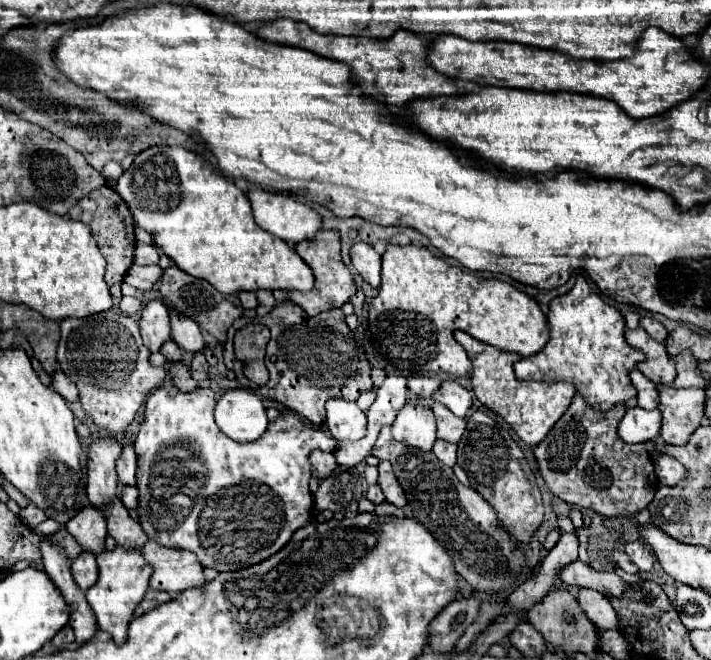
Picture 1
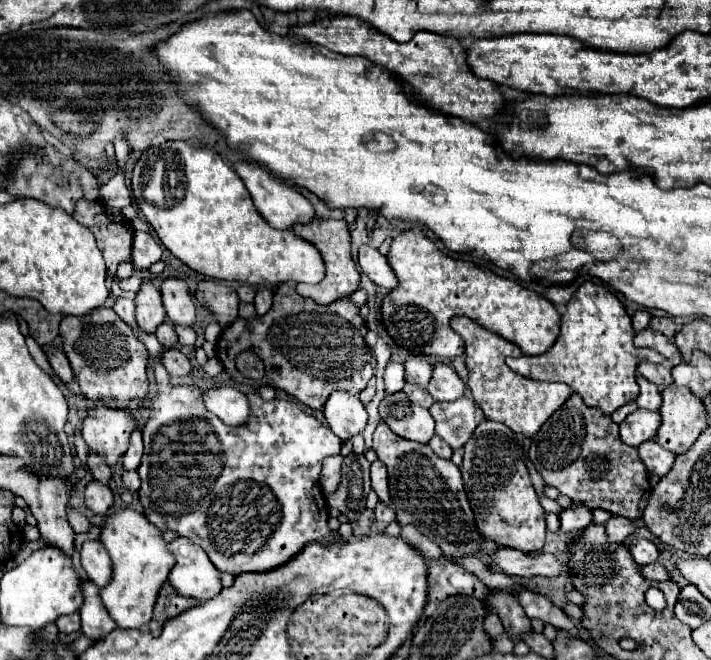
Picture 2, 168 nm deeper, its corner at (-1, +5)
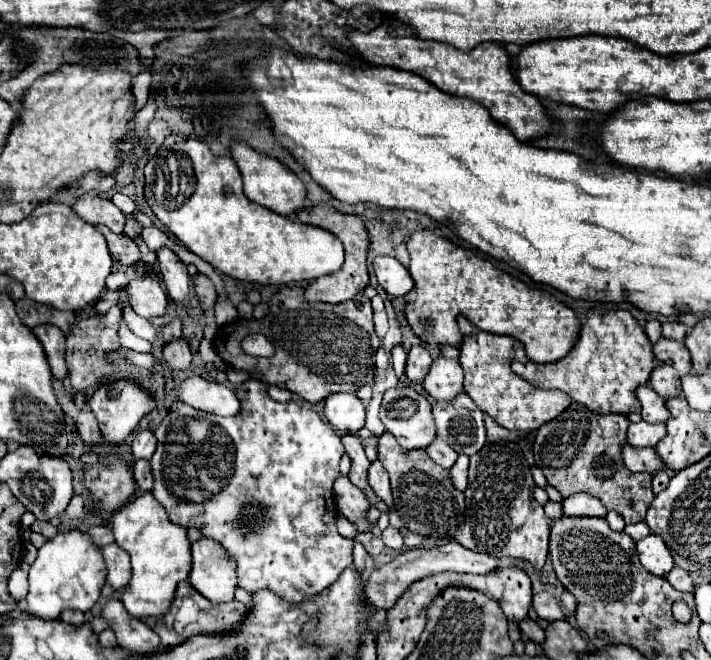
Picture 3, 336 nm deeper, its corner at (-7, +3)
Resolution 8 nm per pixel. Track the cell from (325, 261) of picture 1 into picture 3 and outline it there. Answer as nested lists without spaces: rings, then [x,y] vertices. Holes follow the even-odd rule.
[[[323,204],[323,206],[313,206],[309,210],[299,210],[297,212],[299,222],[303,224],[311,224],[317,228],[323,228],[327,232],[331,232],[335,238],[339,238],[343,242],[345,248],[345,264],[339,272],[335,272],[333,276],[327,278],[319,278],[315,282],[309,284],[309,288],[305,290],[305,300],[309,302],[329,302],[329,304],[339,304],[345,300],[351,300],[355,294],[363,292],[365,286],[369,284],[369,274],[367,274],[367,246],[369,246],[369,238],[367,238],[367,230],[363,226],[363,222],[357,216],[343,216],[341,212],[337,212],[333,206]]]

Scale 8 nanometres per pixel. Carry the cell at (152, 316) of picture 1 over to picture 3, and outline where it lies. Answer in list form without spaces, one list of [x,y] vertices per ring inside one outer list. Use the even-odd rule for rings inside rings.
[[[139,278],[127,284],[129,286],[129,304],[145,320],[163,316],[167,310],[167,294],[155,278]]]

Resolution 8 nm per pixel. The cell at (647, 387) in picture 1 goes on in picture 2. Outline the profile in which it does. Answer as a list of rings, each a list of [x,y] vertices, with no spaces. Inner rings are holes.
[[[637,376],[637,384],[639,384],[639,396],[637,396],[637,406],[645,408],[645,410],[659,410],[661,408],[661,392],[655,384],[651,384],[649,380],[645,380],[643,376]]]

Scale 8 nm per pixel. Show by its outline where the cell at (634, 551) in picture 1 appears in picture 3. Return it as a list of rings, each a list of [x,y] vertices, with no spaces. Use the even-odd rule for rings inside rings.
[[[649,534],[637,542],[639,562],[653,574],[665,576],[673,568],[673,556],[657,534]]]

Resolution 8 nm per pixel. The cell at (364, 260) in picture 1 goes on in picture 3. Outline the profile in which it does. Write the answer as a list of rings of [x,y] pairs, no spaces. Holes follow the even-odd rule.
[[[389,256],[375,258],[373,260],[373,270],[375,270],[379,286],[385,292],[389,292],[391,296],[403,296],[413,288],[411,274],[395,258],[389,258]]]

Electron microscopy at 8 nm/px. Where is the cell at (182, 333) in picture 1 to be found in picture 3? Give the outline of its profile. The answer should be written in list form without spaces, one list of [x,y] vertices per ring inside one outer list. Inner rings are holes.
[[[169,248],[159,250],[157,260],[159,260],[163,282],[167,286],[169,300],[177,306],[187,308],[189,306],[189,296],[191,296],[191,284],[189,284],[189,274],[185,270],[185,264]]]

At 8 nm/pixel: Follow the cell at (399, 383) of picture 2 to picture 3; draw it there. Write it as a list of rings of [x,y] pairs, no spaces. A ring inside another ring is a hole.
[[[395,346],[395,348],[393,348],[393,352],[391,352],[391,356],[393,356],[393,364],[395,364],[395,374],[397,374],[397,378],[401,378],[401,376],[405,374],[407,352],[405,352],[401,346]]]

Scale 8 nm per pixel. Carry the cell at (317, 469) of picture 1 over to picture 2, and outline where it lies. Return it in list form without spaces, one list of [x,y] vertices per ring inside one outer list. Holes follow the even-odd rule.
[[[331,456],[323,462],[323,470],[321,470],[321,488],[325,492],[335,492],[339,488],[339,482],[341,482],[341,464],[343,464],[343,458],[341,456]]]

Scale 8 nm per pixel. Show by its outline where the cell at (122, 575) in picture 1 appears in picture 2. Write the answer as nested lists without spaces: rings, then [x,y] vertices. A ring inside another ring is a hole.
[[[133,508],[111,514],[105,520],[99,538],[115,564],[113,580],[101,590],[103,604],[119,628],[143,628],[153,616],[155,600],[171,568],[175,566],[175,556],[169,552],[167,542],[161,538],[161,530]]]

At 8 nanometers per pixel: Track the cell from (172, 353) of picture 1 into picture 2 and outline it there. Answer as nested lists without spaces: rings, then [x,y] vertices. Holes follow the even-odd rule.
[[[165,322],[163,326],[159,326],[155,330],[155,336],[163,344],[163,348],[171,348],[171,346],[177,344],[177,334],[175,334],[175,328],[173,328],[171,322]]]

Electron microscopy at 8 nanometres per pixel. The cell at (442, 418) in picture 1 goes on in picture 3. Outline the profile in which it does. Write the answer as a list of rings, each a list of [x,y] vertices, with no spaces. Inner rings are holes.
[[[463,392],[451,402],[437,402],[433,406],[437,436],[445,440],[457,454],[473,456],[485,444],[483,412]]]

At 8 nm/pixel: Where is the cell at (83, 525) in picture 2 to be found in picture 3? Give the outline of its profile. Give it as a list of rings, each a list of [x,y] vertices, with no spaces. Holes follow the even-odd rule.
[[[93,526],[93,528],[89,528],[87,534],[95,546],[105,546],[105,544],[113,542],[113,532],[109,526]]]

